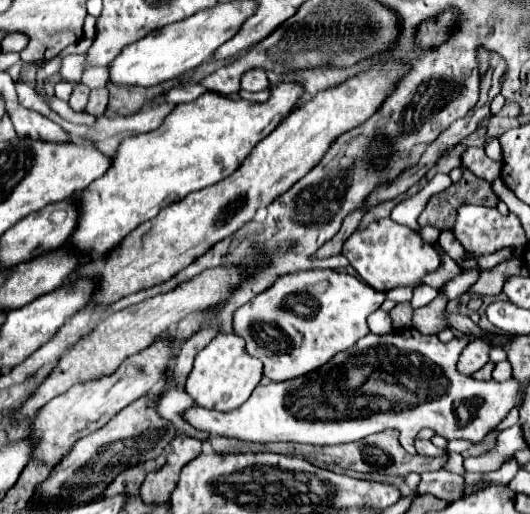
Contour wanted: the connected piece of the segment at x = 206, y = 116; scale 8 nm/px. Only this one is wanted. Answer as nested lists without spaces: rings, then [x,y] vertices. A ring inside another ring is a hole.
[[[281,82],[281,84],[269,84],[271,96],[267,102],[249,102],[249,100],[231,100],[217,96],[215,92],[205,92],[201,98],[185,104],[177,104],[169,118],[163,122],[161,128],[139,134],[135,138],[125,138],[113,158],[113,166],[105,172],[103,178],[95,180],[89,188],[77,192],[79,198],[79,212],[81,220],[69,242],[73,246],[79,246],[83,250],[93,250],[99,256],[113,250],[131,230],[135,230],[139,224],[155,218],[165,206],[179,202],[187,194],[213,186],[233,174],[237,166],[249,156],[253,146],[261,142],[265,136],[273,132],[273,128],[279,126],[279,122],[289,116],[299,98],[303,96],[303,86],[295,82]]]

